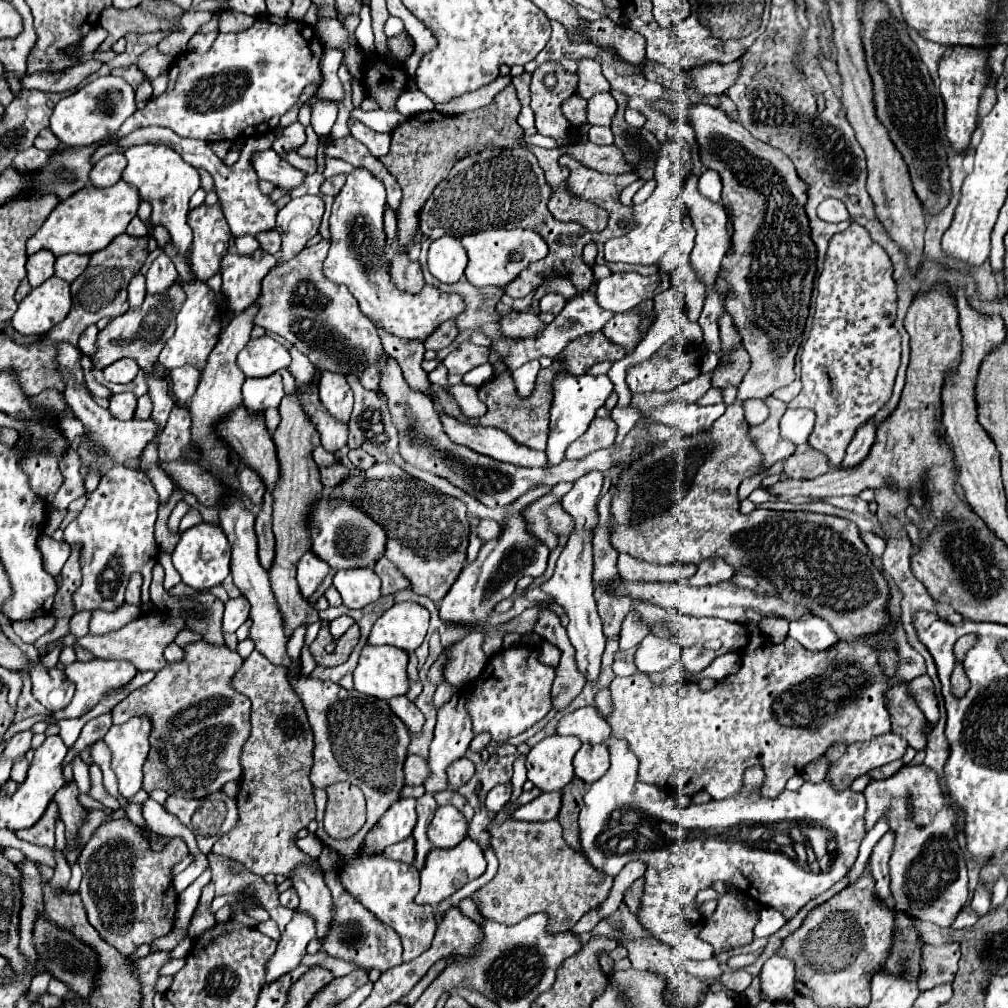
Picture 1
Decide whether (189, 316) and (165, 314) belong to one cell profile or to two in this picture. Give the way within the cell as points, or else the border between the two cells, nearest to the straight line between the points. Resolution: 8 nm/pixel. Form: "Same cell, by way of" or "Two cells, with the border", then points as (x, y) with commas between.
Two cells, with the border (160, 354), (167, 340), (172, 338), (175, 333), (177, 314), (181, 311), (182, 305), (186, 300), (185, 291), (182, 291), (182, 283)

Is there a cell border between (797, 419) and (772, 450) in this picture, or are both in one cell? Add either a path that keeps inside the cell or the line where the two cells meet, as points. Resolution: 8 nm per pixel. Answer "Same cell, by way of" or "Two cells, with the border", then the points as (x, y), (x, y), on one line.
Two cells, with the border (788, 408), (780, 421), (780, 433), (783, 438), (790, 440), (796, 446)

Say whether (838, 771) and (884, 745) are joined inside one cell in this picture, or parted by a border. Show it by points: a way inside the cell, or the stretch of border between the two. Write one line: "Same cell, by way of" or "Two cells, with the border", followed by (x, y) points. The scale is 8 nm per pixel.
Same cell, by way of (849, 771), (875, 743)

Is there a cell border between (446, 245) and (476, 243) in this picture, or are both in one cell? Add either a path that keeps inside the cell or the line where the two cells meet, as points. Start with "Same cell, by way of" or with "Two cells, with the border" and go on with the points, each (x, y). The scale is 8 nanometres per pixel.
Two cells, with the border (460, 239), (461, 244), (465, 247), (465, 250), (467, 251), (469, 257), (469, 263), (466, 267), (464, 277)

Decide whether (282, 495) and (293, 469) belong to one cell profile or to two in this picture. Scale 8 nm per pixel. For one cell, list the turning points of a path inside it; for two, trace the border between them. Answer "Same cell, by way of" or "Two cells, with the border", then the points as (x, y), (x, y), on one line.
Same cell, by way of (286, 481)

